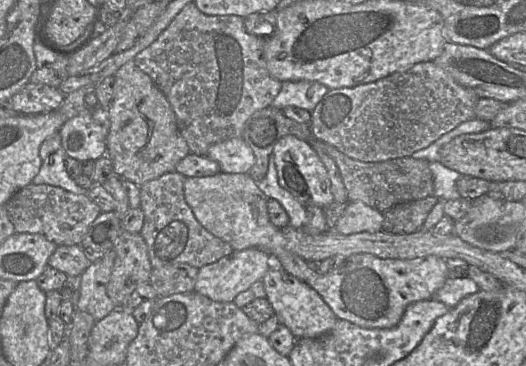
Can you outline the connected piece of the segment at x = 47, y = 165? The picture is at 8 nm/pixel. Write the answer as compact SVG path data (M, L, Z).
M62 146L53 152L48 159L42 161L38 174L33 179L34 184L48 184L61 187L75 194L87 195L87 190L77 185L65 167L66 152Z

